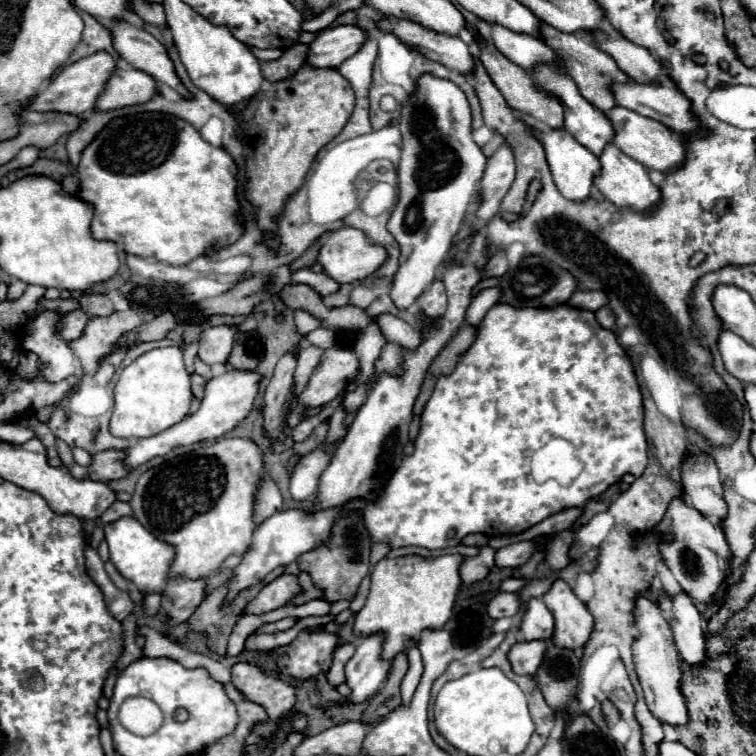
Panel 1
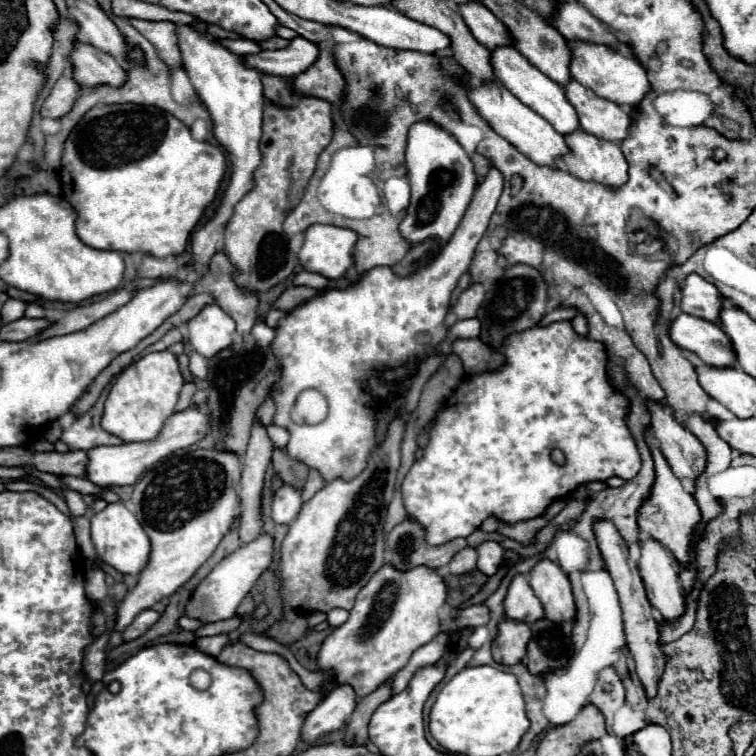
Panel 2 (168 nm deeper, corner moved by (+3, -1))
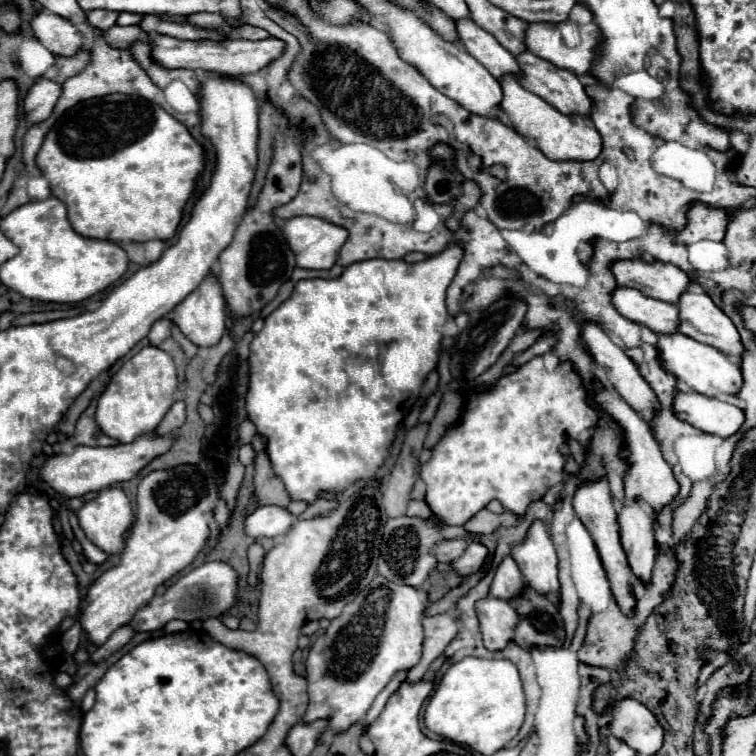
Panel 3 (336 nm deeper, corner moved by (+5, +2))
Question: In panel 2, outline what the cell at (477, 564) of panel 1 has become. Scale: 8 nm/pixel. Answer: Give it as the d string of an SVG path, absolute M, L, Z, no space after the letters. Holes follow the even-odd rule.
M472 547L458 551L452 557L452 561L448 563L448 571L452 575L462 575L462 573L468 573L468 571L474 571L474 569L476 569L476 549L472 549Z

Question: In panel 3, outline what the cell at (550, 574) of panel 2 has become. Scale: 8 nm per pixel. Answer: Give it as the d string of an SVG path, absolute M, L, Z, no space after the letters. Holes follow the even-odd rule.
M536 520L532 524L526 540L512 548L512 558L524 574L526 584L534 586L538 594L554 592L556 596L560 596L558 558L544 522Z

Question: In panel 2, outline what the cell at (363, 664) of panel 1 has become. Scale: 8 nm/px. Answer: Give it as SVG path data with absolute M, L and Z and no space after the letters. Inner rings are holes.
M336 687L324 701L316 705L312 713L308 713L304 727L302 727L302 741L304 743L314 743L322 735L334 733L342 729L352 715L356 707L356 693L352 687Z

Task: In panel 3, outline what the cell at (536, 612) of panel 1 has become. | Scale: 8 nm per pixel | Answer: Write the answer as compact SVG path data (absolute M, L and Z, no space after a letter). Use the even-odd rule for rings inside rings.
M508 556L496 570L494 582L490 586L490 596L510 600L514 598L514 594L518 594L518 590L522 590L522 586L526 586L522 580L522 572L518 570L518 564Z

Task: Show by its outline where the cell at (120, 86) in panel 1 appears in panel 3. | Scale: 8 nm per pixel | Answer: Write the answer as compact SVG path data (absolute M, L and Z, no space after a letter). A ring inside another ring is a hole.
M40 10L30 24L32 24L36 38L54 56L70 58L70 54L78 54L78 50L84 50L82 34L72 22L68 22L62 16Z

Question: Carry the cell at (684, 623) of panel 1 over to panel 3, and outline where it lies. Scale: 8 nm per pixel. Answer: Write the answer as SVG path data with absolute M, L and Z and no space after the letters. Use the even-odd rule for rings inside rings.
M626 502L618 514L618 524L620 540L634 576L642 584L650 584L658 556L658 544L652 530L652 510L644 502Z

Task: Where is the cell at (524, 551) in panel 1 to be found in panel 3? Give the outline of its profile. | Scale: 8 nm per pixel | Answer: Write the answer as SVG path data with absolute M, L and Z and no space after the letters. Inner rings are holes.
M470 542L466 552L452 566L458 574L470 576L470 574L476 574L484 566L486 558L488 558L488 548L480 542Z

